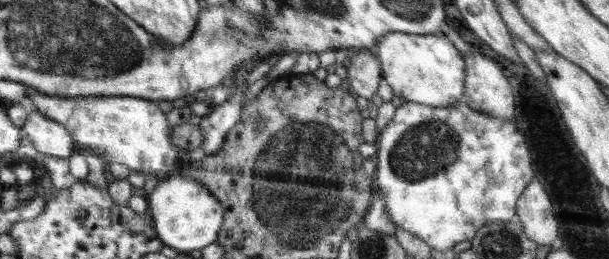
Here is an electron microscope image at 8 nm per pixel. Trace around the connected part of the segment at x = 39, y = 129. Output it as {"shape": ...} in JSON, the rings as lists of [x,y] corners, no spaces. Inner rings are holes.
{"shape":[[[29,111],[26,124],[21,127],[34,149],[52,157],[68,157],[74,153],[74,138],[62,123],[44,114]]]}

